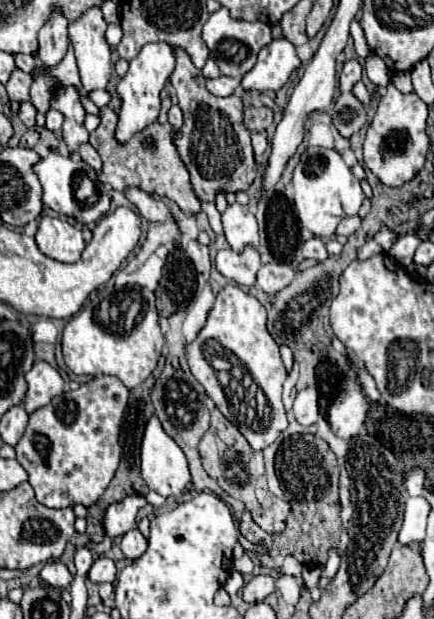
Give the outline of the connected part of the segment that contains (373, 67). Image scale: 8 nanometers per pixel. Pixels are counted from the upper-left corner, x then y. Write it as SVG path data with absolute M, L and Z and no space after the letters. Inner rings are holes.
M370 53L370 55L366 57L364 69L366 69L366 73L368 73L368 77L370 77L370 81L372 81L374 85L388 85L388 83L390 83L392 73L390 73L388 67L384 65L384 61L382 61L380 57L376 57L374 53Z

